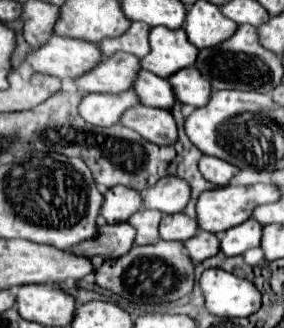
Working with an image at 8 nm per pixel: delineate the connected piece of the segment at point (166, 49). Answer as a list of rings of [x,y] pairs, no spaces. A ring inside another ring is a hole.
[[[152,27],[148,39],[150,53],[140,59],[140,65],[154,75],[166,79],[174,71],[190,67],[196,61],[198,49],[188,41],[184,29]]]

